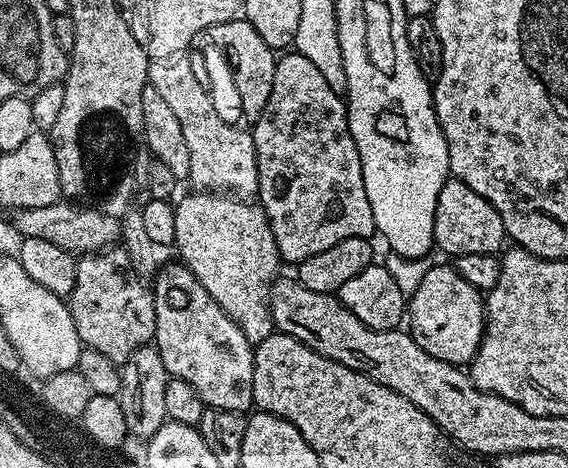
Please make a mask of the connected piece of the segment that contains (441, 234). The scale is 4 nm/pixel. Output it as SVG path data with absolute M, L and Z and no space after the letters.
M448 178L445 186L441 186L441 194L437 194L433 238L438 251L443 251L447 258L454 258L461 254L498 253L507 240L507 231L501 222L501 214L497 214L497 210L493 210L493 206L485 202L485 198L477 194L477 190L469 190L465 182Z

